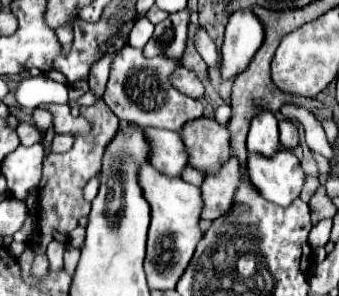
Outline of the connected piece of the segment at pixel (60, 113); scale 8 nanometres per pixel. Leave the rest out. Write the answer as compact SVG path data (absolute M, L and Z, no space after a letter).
M50 104L46 106L52 116L54 116L54 130L56 134L78 134L78 132L86 132L88 130L88 122L84 118L72 118L70 114L70 106L64 104L64 106L58 106L58 104Z

